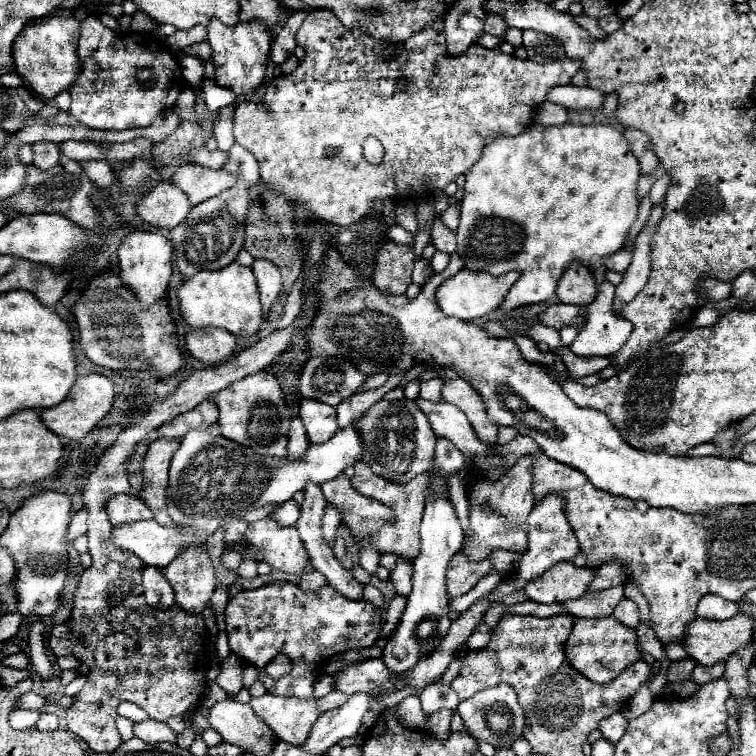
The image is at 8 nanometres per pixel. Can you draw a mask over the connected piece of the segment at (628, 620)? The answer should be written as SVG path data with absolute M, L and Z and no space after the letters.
M623 599L619 603L619 607L615 607L615 613L613 617L623 623L625 627L631 627L631 629L637 629L641 619L639 619L639 611L637 611L637 603L631 601L631 599Z

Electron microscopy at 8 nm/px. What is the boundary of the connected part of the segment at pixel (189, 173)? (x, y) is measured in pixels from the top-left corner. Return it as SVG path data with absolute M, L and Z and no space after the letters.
M181 165L169 181L187 195L191 205L197 205L231 187L231 183L235 183L235 177L227 175L227 171L223 169L207 171L205 167Z

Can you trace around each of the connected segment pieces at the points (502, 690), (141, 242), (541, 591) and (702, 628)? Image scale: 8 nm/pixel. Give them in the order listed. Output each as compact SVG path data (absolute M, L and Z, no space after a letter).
M495 685L489 687L485 691L475 693L471 699L465 699L457 705L457 711L463 719L463 723L469 727L469 731L473 735L477 735L479 739L491 743L495 749L499 747L511 747L511 743L523 735L523 727L525 727L525 715L523 709L517 703L517 695L513 691L511 685Z
M131 231L129 235L123 237L119 245L119 275L123 283L129 283L141 307L151 307L165 295L173 267L171 257L173 257L173 245L165 235L149 231Z
M561 561L549 567L539 579L527 583L525 595L537 603L565 603L579 599L595 571L587 567L577 567L571 561Z
M737 613L729 621L695 619L689 625L683 647L697 663L715 665L719 661L727 661L739 649L751 645L753 631L755 621L749 613Z

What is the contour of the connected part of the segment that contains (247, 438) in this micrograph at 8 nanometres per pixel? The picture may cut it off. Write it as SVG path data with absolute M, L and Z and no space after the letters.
M271 371L247 375L247 379L233 383L231 387L215 393L211 399L219 407L217 423L219 423L219 431L223 437L237 441L241 445L253 447L257 453L287 455L287 443L281 443L281 441L287 439L293 411L283 401L277 377Z

